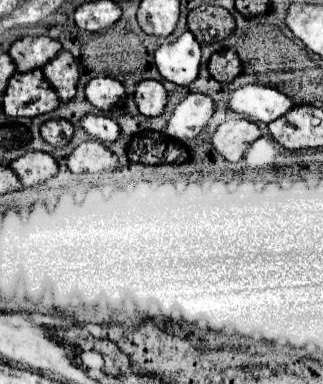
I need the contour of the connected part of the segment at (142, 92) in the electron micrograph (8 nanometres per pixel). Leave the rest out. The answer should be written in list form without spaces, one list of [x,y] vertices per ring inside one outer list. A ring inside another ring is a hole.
[[[142,80],[136,84],[136,92],[134,92],[134,100],[138,104],[138,110],[146,116],[158,116],[162,114],[164,106],[166,106],[166,88],[162,86],[160,80]]]

